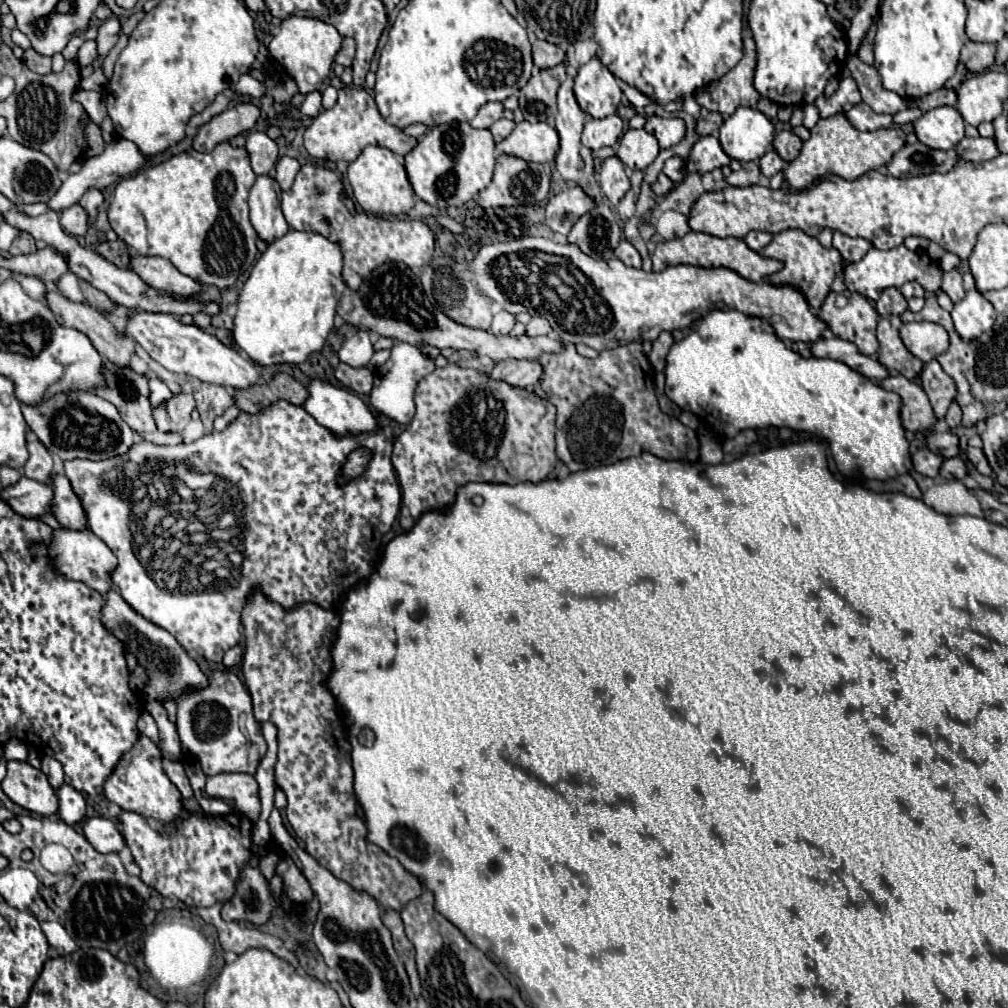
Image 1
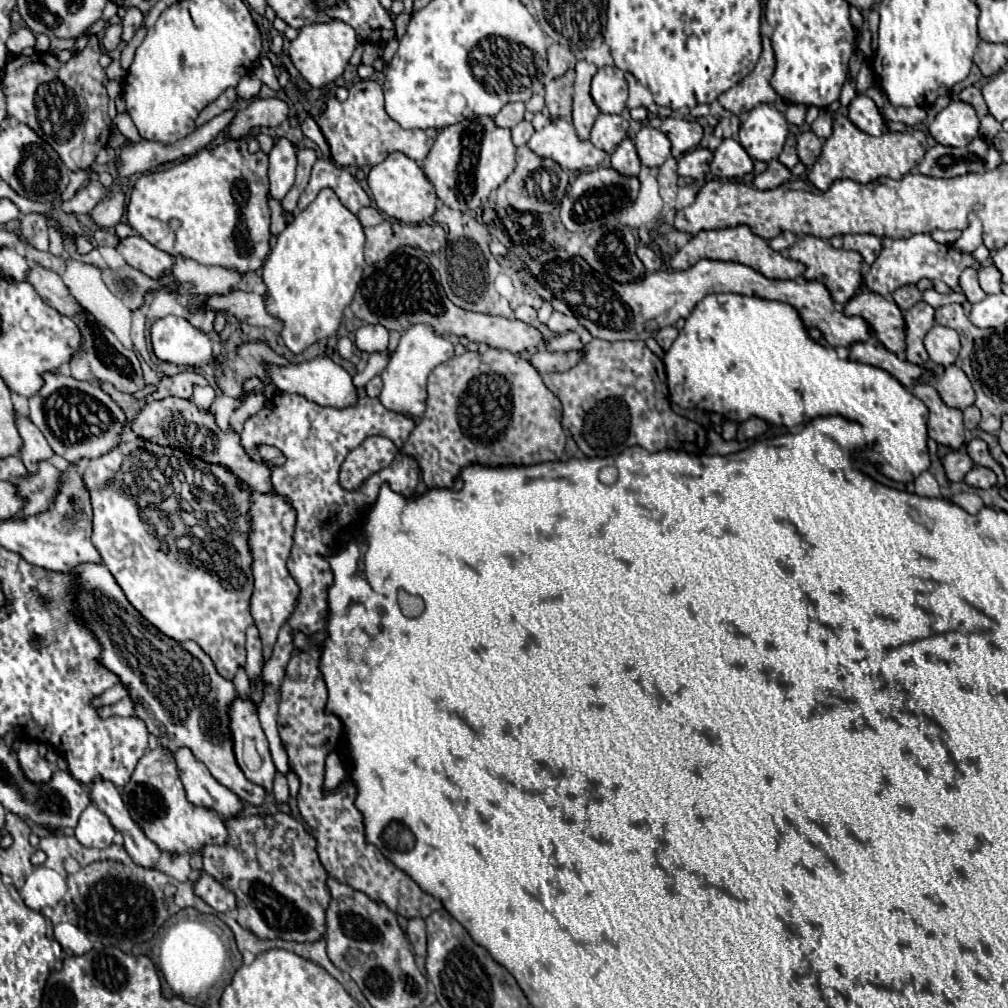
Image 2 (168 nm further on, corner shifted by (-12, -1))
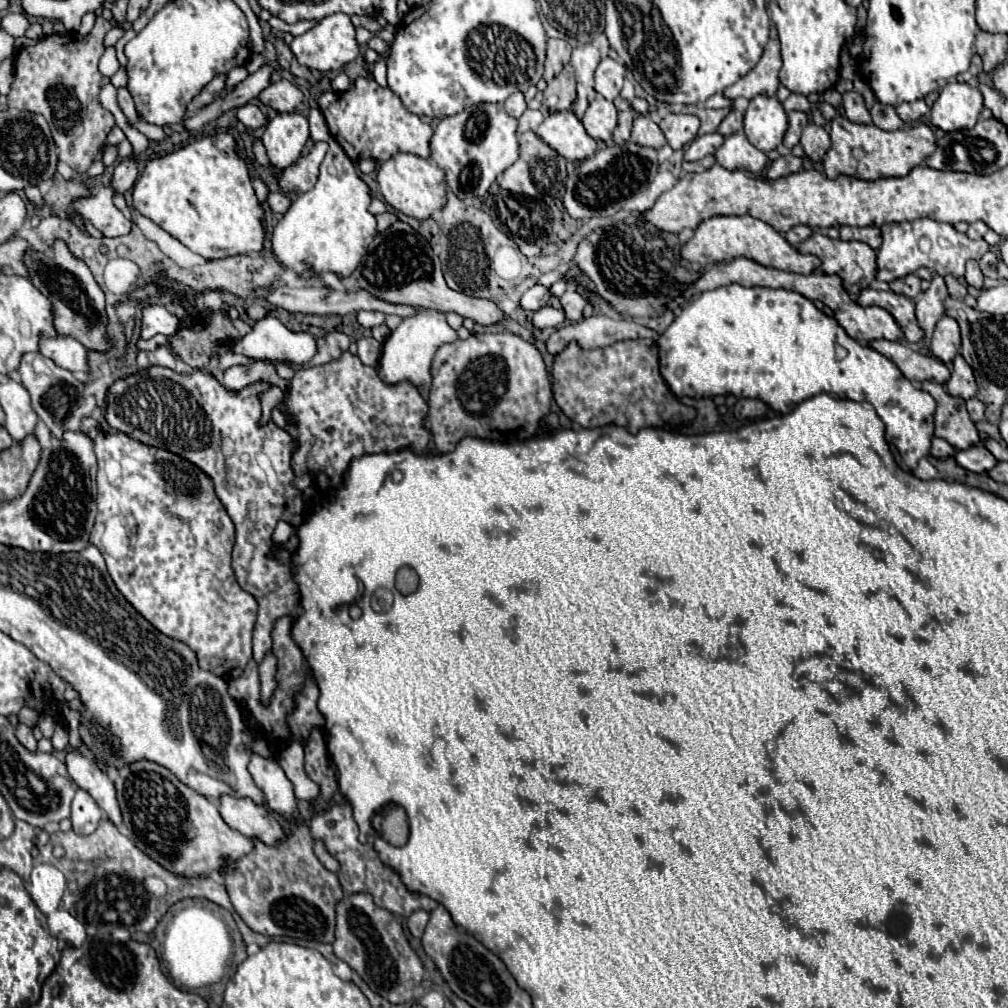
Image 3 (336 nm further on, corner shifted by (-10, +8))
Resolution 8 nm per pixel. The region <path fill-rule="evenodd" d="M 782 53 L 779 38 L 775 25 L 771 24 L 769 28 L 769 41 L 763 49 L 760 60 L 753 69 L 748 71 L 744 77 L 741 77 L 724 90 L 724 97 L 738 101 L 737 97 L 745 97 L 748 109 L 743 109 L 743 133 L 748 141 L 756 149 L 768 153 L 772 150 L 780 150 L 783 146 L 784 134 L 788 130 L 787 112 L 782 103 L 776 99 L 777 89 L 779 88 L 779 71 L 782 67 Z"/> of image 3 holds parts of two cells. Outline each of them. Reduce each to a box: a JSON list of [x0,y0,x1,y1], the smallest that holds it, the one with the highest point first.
[[724,25,782,101],[743,95,788,153]]

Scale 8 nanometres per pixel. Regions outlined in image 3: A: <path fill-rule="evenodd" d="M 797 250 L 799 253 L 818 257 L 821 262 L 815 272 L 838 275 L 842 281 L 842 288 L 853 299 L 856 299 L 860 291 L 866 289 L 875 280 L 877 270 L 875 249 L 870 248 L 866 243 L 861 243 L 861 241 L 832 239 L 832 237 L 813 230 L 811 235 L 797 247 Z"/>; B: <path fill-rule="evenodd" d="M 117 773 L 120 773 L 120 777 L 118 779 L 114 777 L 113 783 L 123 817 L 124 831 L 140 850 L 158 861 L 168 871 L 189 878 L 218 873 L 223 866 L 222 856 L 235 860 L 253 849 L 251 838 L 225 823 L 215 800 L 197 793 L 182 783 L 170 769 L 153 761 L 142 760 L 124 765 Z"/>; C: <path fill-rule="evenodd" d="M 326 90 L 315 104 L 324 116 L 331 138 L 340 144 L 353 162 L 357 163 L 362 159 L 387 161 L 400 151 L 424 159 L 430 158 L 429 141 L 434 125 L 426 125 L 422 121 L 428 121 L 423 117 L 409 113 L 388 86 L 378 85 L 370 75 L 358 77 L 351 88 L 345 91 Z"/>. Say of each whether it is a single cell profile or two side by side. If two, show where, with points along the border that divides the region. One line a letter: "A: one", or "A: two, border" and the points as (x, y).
A: one
B: one
C: one

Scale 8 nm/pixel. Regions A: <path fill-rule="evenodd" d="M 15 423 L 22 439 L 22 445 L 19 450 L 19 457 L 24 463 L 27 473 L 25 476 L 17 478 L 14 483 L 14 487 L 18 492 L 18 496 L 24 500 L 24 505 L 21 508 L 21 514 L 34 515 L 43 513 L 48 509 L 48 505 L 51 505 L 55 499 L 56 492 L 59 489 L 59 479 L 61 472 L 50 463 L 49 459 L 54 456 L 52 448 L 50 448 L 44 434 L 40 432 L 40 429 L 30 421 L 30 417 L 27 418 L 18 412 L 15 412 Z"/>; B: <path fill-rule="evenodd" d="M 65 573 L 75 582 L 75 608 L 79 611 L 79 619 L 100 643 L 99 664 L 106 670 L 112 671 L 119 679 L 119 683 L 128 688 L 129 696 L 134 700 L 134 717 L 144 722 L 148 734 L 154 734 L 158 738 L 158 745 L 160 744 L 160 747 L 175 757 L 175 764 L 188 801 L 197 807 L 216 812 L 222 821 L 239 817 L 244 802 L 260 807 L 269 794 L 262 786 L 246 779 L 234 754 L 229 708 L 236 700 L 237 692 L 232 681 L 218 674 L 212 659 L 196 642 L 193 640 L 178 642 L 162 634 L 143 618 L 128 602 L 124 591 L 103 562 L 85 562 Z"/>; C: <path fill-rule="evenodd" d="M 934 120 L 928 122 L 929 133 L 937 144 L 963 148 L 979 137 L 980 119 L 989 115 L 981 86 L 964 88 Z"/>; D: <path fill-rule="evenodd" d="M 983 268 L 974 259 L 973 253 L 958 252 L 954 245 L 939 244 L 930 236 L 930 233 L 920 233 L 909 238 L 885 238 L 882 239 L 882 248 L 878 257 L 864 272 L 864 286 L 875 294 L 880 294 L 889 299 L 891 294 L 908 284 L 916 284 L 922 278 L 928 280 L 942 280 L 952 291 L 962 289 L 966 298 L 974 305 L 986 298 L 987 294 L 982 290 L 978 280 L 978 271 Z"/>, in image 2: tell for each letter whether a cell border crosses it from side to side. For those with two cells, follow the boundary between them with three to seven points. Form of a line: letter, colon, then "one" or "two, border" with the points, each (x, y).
A: two, border (48, 460), (41, 460), (34, 472), (27, 473)
B: two, border (173, 754), (180, 747), (185, 746), (216, 780), (235, 793), (243, 802)
C: two, border (953, 99), (961, 99), (969, 103), (979, 119)
D: two, border (977, 271), (971, 266), (967, 267), (959, 275), (959, 285)

